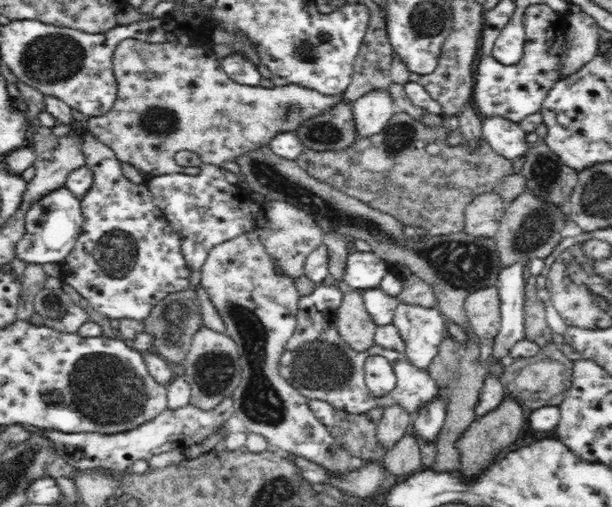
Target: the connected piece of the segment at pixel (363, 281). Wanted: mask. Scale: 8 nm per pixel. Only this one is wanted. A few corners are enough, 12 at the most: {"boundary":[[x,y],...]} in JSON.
{"boundary":[[351,251],[343,285],[378,288],[387,265],[374,252]]}

